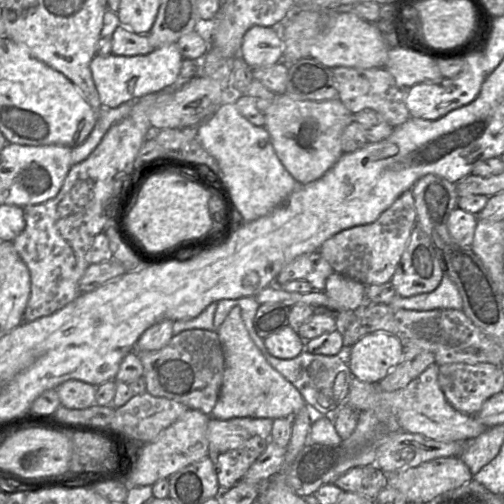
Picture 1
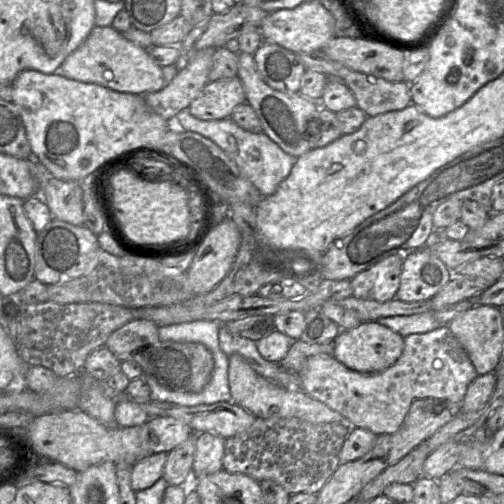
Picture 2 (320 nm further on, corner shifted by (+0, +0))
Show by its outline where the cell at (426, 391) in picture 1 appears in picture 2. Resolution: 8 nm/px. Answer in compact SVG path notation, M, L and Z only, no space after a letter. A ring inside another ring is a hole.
M447 325L426 333L405 336L404 349L399 359L379 373L360 373L348 368L333 355L317 354L307 360L298 374L301 390L307 395L340 413L352 428L367 429L376 435L397 432L415 400L435 397L461 403L469 384L478 376L466 350Z

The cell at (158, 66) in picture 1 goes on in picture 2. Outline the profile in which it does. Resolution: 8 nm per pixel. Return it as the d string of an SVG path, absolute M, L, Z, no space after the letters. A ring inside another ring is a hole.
M95 25L86 40L64 60L54 74L137 95L160 91L166 85L162 67L155 62L148 49L129 41L112 26Z

